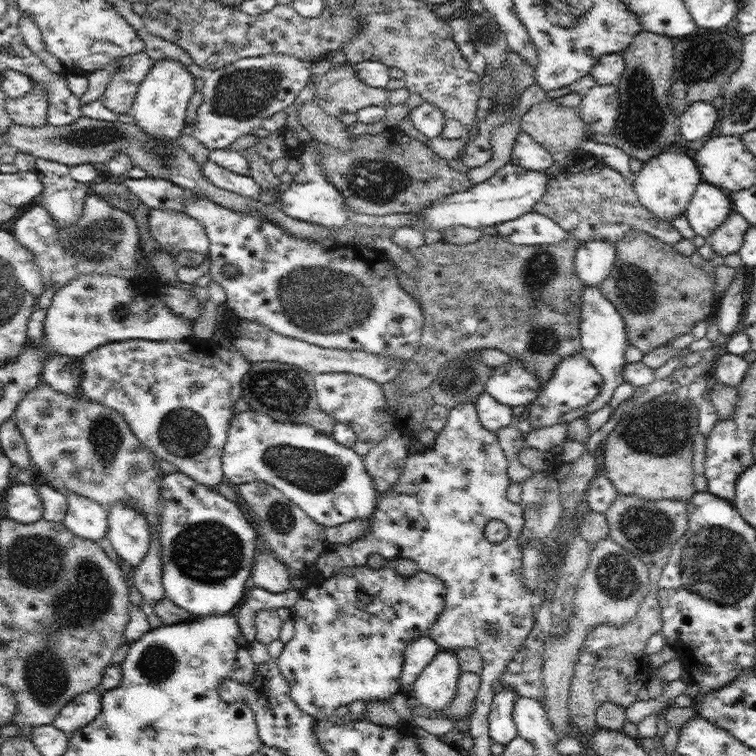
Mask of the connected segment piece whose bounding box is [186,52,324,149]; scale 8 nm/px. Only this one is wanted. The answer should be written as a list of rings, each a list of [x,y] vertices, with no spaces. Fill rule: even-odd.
[[[269,53],[259,58],[246,59],[232,62],[223,68],[209,72],[204,77],[202,94],[204,99],[198,108],[197,116],[192,124],[186,127],[188,133],[197,138],[206,148],[226,148],[243,134],[253,134],[254,130],[262,127],[262,122],[274,114],[285,110],[289,111],[297,103],[299,93],[303,91],[310,81],[311,64],[324,59],[324,55],[316,59],[298,59],[288,54]]]

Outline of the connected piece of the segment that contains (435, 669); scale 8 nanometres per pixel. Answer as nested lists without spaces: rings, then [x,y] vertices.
[[[440,649],[418,675],[412,696],[432,711],[442,711],[452,703],[462,672],[454,651]]]

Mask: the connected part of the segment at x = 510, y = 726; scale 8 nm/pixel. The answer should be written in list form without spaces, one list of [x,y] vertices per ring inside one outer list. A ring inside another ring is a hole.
[[[502,688],[493,696],[493,703],[488,715],[490,738],[493,743],[507,745],[518,736],[518,730],[512,718],[514,703],[518,694],[512,688]]]

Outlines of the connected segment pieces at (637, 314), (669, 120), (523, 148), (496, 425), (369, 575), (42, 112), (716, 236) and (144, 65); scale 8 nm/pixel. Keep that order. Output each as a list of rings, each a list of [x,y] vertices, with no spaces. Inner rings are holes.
[[[642,230],[626,232],[626,236],[615,245],[617,257],[614,266],[599,287],[626,322],[626,336],[630,345],[634,345],[645,355],[654,348],[670,344],[676,336],[690,333],[700,320],[714,316],[719,301],[714,295],[714,278],[706,270],[694,266],[691,256],[679,253],[673,245]]]
[[[642,31],[620,52],[625,61],[625,70],[616,83],[620,107],[612,132],[615,138],[613,144],[631,159],[640,160],[643,164],[662,152],[676,149],[672,146],[676,146],[676,140],[681,138],[678,118],[674,115],[669,100],[675,72],[674,46],[670,40],[672,38],[662,34]]]
[[[524,131],[518,133],[518,137],[512,145],[512,160],[510,163],[528,171],[544,173],[546,169],[555,164],[556,159],[557,157],[550,153],[548,149]]]
[[[485,390],[477,396],[475,402],[480,424],[482,424],[483,428],[486,428],[488,432],[495,433],[498,432],[500,428],[511,425],[514,416],[513,407],[500,404]]]
[[[388,560],[382,568],[369,565],[346,567],[318,586],[301,590],[300,598],[291,608],[294,636],[274,662],[290,687],[292,700],[302,711],[317,720],[334,718],[338,706],[352,702],[390,701],[401,690],[400,677],[406,650],[416,638],[430,637],[430,628],[444,612],[446,588],[436,576],[418,570],[413,576],[400,576],[396,572],[397,560]]]
[[[35,82],[34,87],[23,98],[8,97],[4,107],[13,124],[42,126],[48,122],[48,96],[44,85],[39,82]]]
[[[732,211],[707,239],[714,254],[725,257],[737,253],[750,225],[741,214]]]
[[[144,51],[123,57],[117,72],[113,75],[106,91],[99,99],[117,116],[130,112],[132,109],[140,82],[150,73],[154,60]]]

